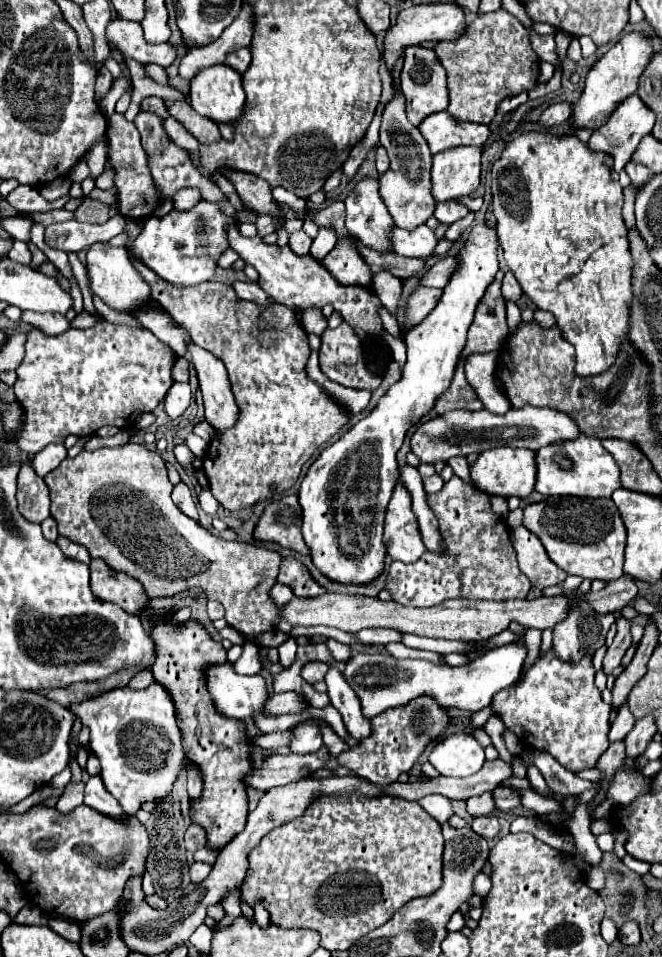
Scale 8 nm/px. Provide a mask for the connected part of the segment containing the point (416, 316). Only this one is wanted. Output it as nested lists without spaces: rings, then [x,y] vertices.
[[[418,287],[416,293],[410,297],[408,301],[408,325],[418,325],[440,301],[442,289],[434,289],[434,287]]]

